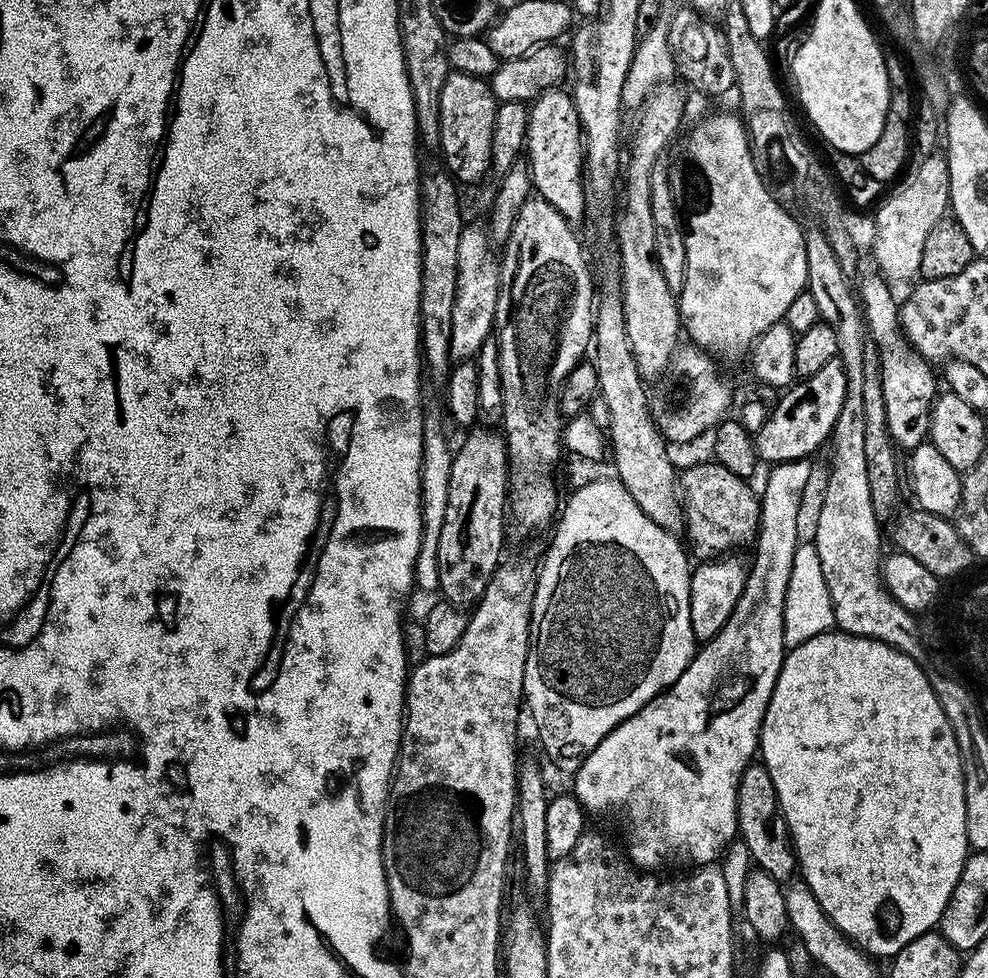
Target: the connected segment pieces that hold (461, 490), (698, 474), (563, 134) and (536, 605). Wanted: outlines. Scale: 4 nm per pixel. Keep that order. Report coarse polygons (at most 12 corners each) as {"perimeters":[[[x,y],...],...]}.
{"perimeters":[[[455,449],[436,552],[441,597],[475,605],[505,555],[508,450]],[[715,462],[681,471],[684,527],[707,562],[751,545],[760,496]],[[553,86],[528,109],[539,199],[586,216],[584,127]],[[619,479],[539,566],[526,712],[568,774],[686,670],[689,553]]]}

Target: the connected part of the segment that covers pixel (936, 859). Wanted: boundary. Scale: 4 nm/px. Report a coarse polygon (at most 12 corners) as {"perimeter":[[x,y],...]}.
{"perimeter":[[829,630],[758,733],[803,883],[891,958],[970,855],[928,672]]}

